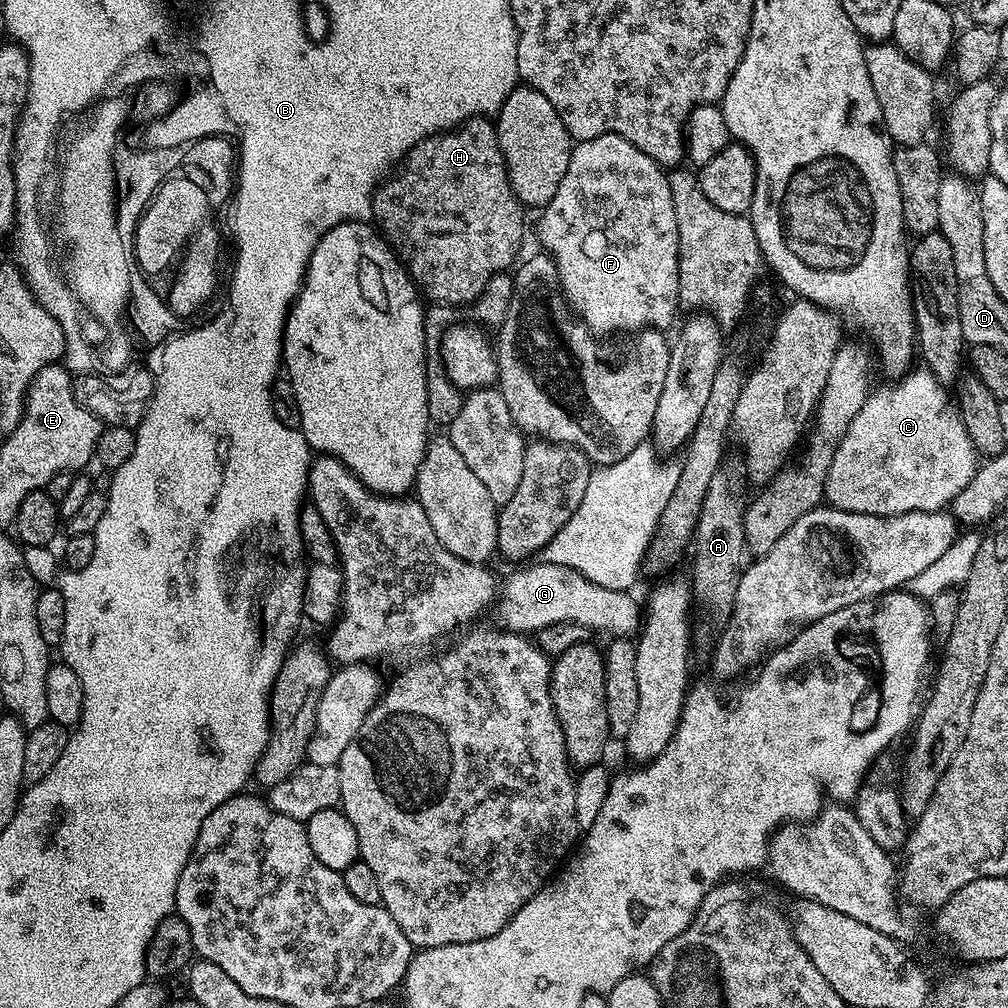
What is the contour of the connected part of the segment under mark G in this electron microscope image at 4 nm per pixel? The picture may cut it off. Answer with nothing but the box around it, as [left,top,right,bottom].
[495,562,642,638]

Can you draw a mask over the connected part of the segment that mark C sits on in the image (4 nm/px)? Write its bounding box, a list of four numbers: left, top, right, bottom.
[824,367,978,516]

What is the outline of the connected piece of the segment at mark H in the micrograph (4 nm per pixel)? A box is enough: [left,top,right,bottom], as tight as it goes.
[372,116,526,305]

